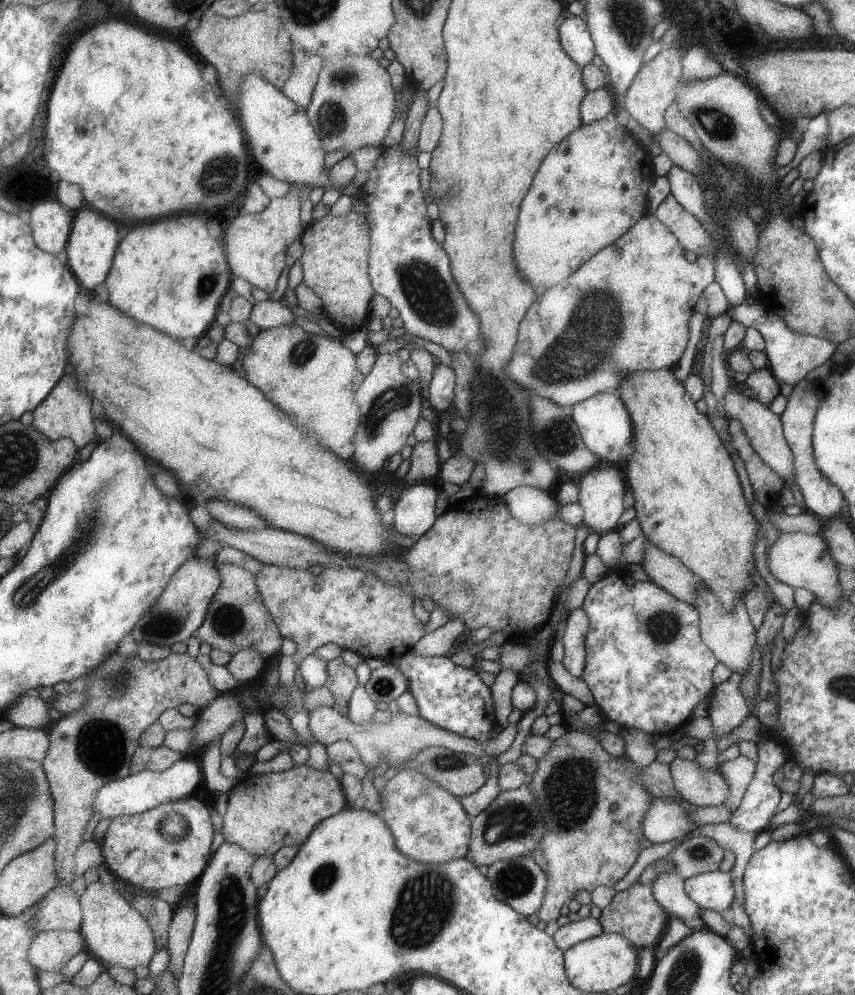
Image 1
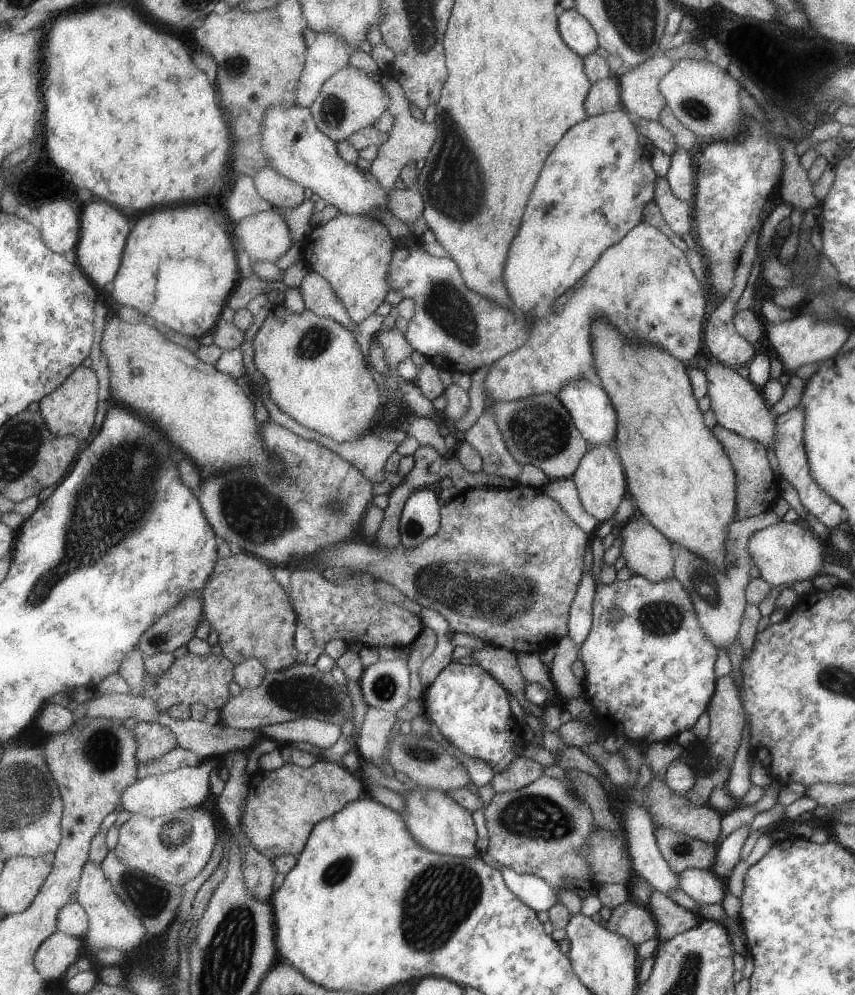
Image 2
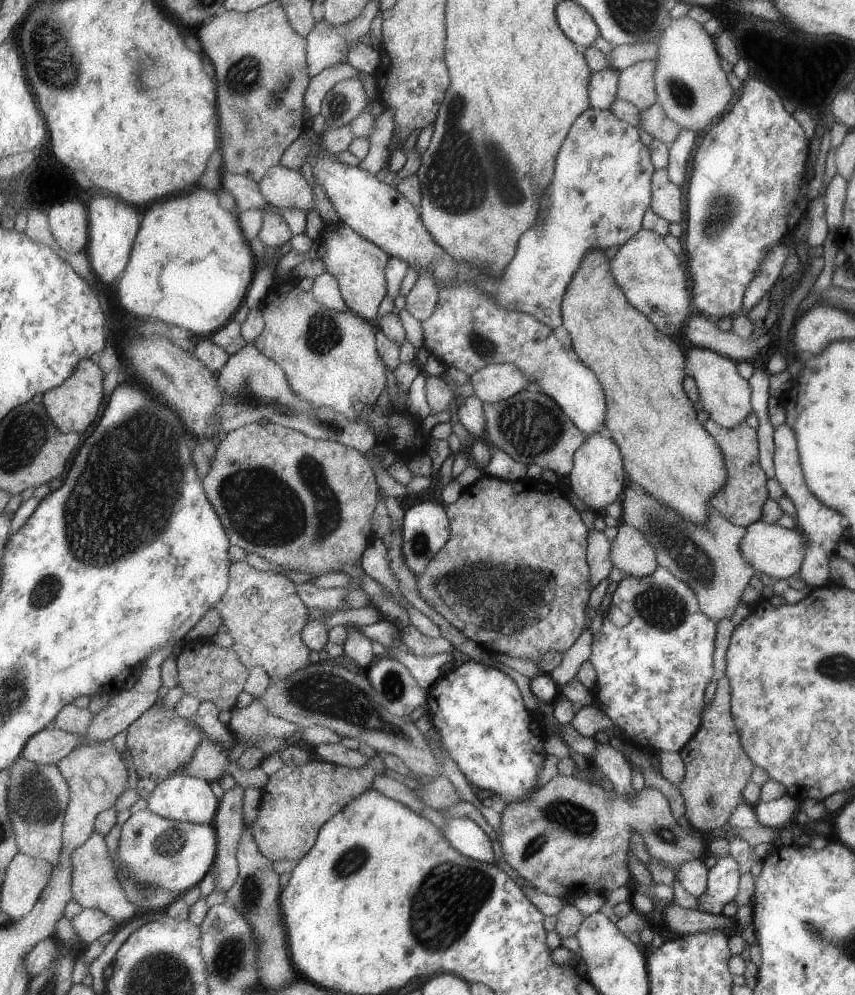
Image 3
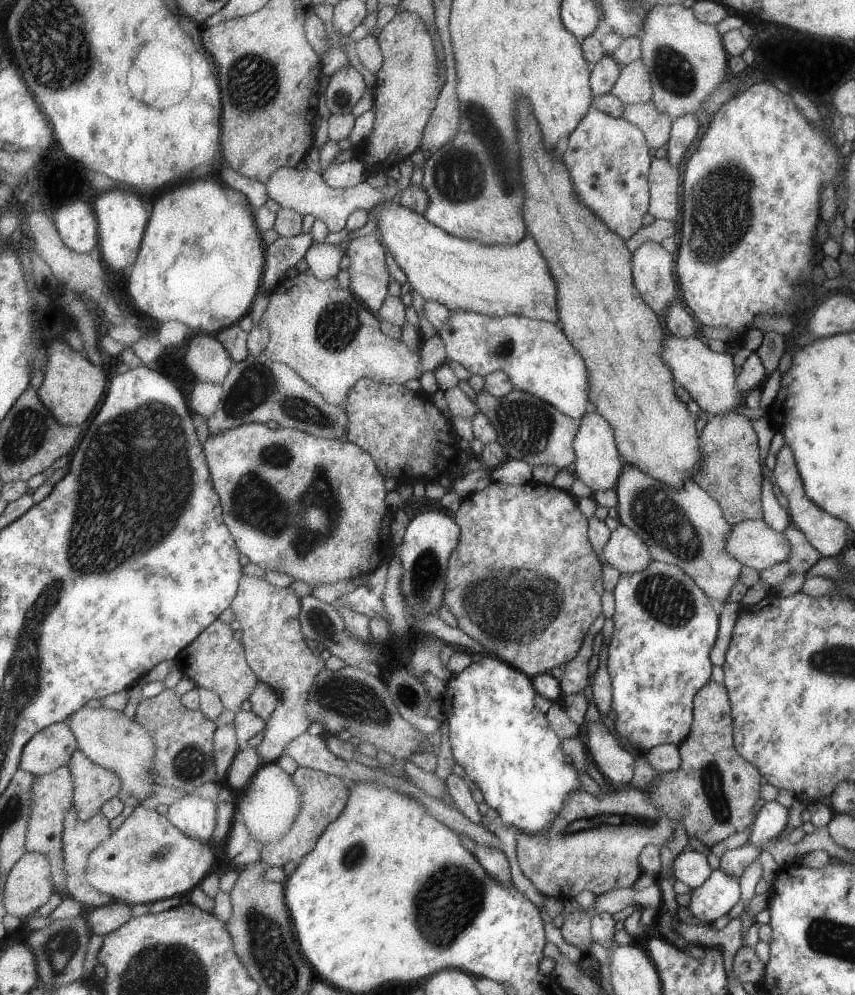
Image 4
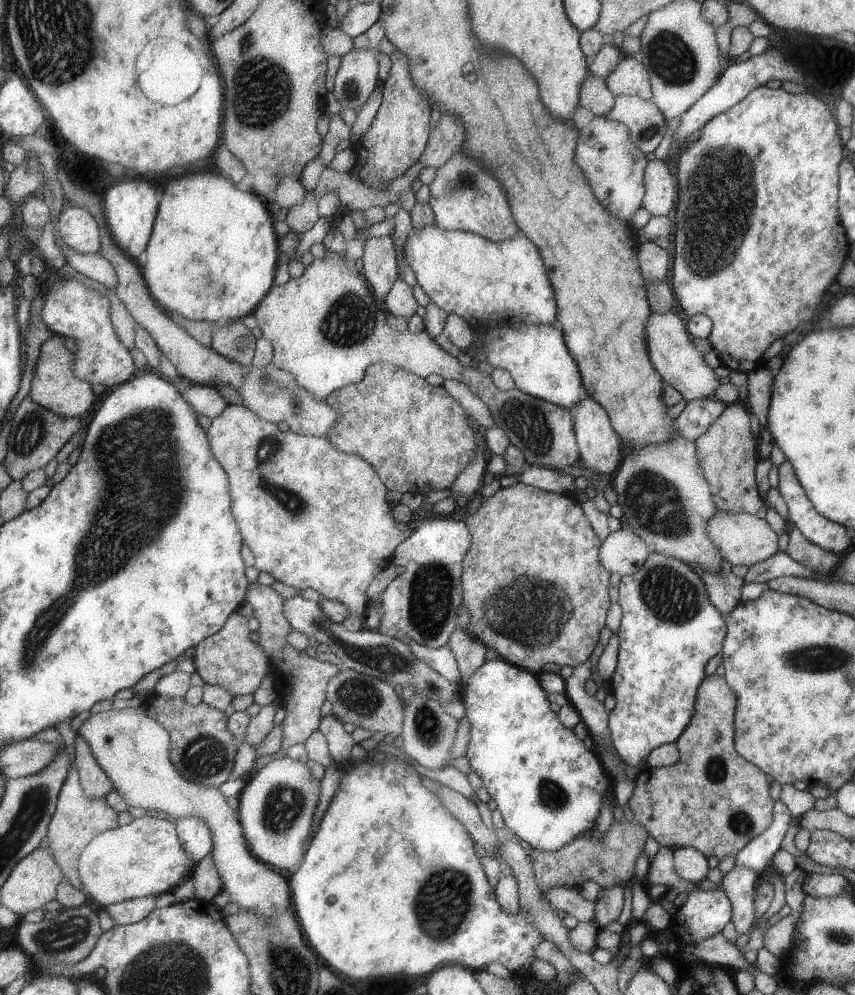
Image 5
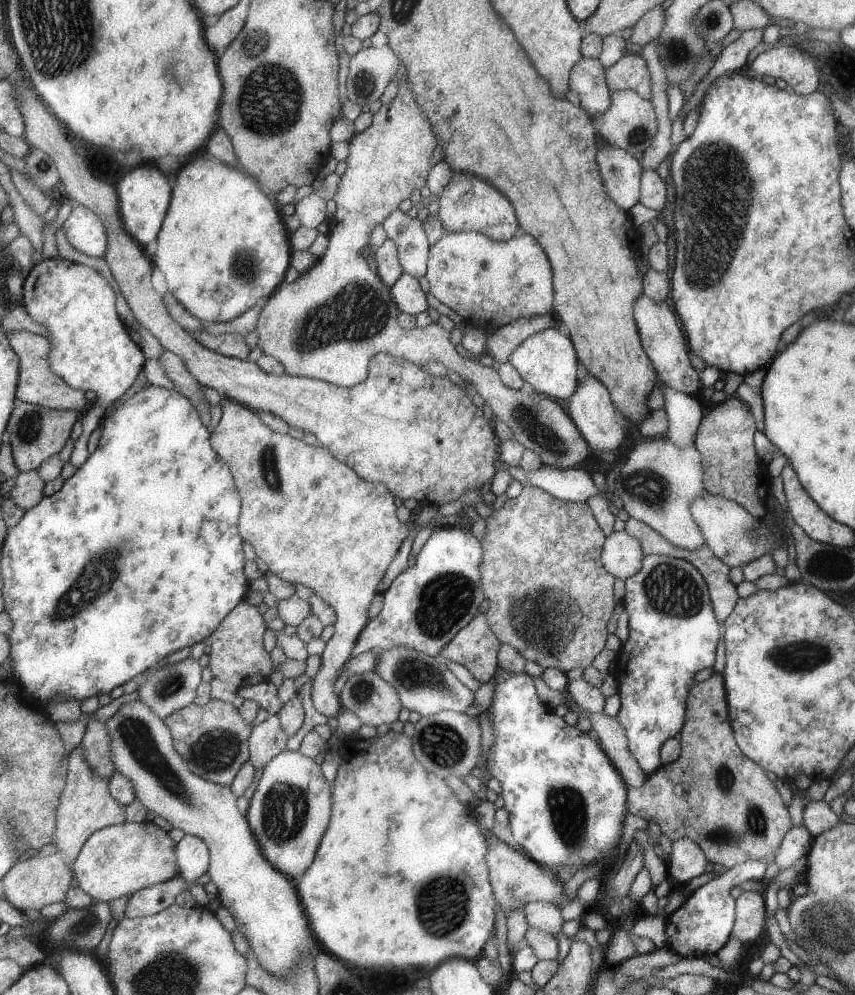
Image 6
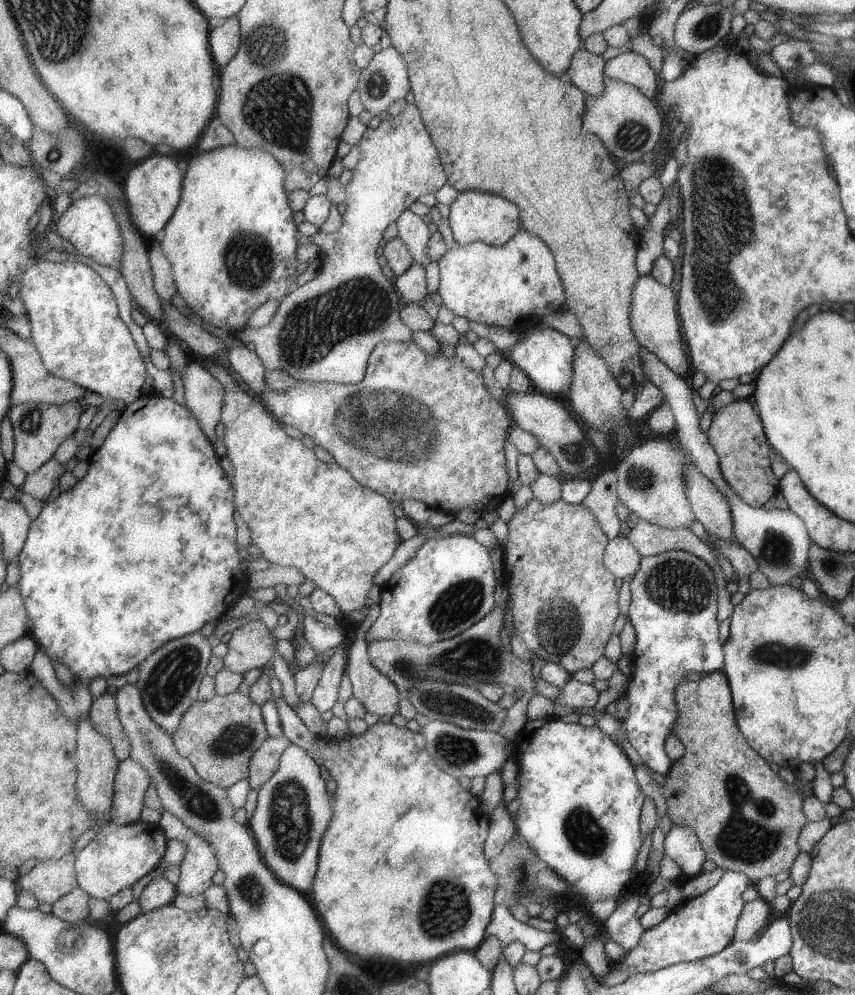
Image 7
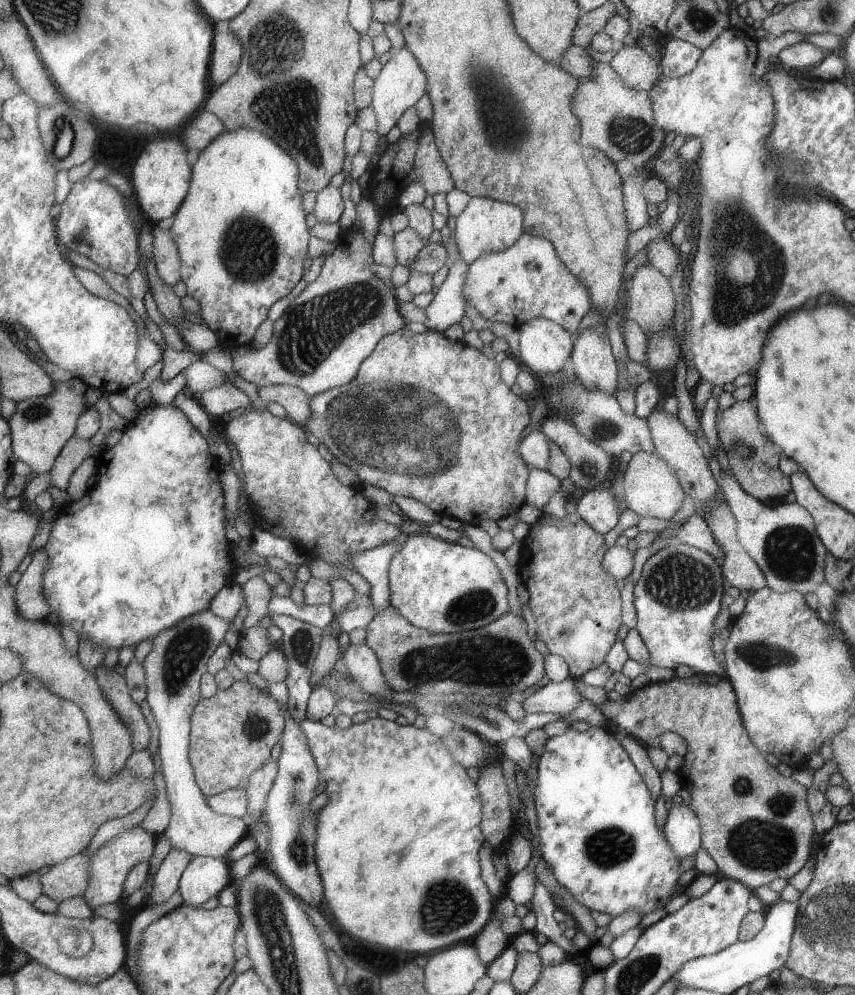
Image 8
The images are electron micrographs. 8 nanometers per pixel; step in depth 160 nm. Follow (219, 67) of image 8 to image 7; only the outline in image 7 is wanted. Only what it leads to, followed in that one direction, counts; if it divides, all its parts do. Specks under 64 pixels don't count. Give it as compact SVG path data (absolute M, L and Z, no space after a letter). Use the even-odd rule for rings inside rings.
M238 15L214 28L210 32L210 43L215 62L221 70L235 58L242 43L242 24Z

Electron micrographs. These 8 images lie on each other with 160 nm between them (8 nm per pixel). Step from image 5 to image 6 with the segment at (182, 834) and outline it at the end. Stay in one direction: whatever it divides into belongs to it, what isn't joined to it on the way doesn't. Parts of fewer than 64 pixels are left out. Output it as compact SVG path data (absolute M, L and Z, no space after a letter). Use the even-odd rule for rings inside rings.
M186 833L177 842L175 852L178 855L179 874L188 882L188 890L197 904L214 908L219 903L218 899L211 898L206 885L198 883L200 877L210 869L212 856L208 844L199 836Z

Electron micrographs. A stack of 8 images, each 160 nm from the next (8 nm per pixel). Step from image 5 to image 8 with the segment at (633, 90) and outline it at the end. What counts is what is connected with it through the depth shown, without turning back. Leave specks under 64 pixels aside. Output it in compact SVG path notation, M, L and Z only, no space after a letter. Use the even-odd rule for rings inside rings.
M629 41L617 46L615 55L608 63L622 77L622 83L628 89L648 92L661 76L658 62Z

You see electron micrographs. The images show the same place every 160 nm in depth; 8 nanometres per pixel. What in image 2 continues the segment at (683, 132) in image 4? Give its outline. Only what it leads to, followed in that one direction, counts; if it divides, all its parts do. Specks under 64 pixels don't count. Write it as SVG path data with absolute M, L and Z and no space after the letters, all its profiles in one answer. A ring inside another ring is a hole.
M675 146L673 154L670 156L670 166L667 170L665 180L678 200L691 203L695 198L695 186L693 186L693 170L689 154L685 150Z

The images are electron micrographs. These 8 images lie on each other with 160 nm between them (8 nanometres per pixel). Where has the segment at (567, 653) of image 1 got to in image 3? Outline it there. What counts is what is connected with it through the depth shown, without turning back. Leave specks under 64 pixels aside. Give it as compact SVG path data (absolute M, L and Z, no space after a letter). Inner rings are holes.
M592 529L587 539L587 564L589 565L589 582L592 589L611 570L612 562L609 556L610 542L604 531Z

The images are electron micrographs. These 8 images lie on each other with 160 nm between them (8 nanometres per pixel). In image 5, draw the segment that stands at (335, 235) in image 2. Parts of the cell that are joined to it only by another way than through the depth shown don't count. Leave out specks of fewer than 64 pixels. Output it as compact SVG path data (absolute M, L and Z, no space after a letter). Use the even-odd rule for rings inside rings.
M393 235L372 237L367 240L364 249L362 272L374 295L385 301L394 284L401 278Z

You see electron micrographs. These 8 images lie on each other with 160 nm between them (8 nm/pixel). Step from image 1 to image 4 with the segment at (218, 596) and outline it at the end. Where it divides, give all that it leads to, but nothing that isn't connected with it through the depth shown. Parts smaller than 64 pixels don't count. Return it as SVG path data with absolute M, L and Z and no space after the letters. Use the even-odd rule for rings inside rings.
M244 574L231 609L241 622L242 640L251 668L257 673L259 681L267 682L279 693L280 701L266 722L264 738L257 746L262 764L270 763L284 756L289 743L311 728L314 720L308 713L310 692L315 677L325 669L325 660L315 656L307 646L300 620L302 597L292 588L277 587L272 582L269 584L264 576Z

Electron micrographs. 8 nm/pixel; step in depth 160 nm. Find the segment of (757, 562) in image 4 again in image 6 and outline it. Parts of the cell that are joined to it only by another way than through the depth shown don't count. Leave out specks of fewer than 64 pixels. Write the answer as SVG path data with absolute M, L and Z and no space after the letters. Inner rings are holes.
M703 488L702 495L691 504L690 511L702 529L707 548L728 567L741 566L769 552L771 542L765 525L735 501L709 494Z

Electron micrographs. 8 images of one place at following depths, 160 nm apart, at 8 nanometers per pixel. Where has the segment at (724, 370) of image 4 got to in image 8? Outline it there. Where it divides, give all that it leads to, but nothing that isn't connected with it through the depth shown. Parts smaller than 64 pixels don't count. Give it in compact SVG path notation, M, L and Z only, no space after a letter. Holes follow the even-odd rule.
M647 263L639 265L631 275L627 292L625 294L624 316L634 320L641 330L649 337L653 332L668 330L667 324L673 318L675 310L675 295L670 285L670 280L654 267Z

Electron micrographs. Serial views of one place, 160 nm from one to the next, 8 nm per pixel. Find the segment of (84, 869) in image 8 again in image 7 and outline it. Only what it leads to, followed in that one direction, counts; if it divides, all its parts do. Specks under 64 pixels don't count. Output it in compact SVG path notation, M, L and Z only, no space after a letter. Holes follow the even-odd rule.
M69 853L61 860L41 861L26 875L18 876L19 890L29 890L39 903L54 905L57 900L80 886L76 871L77 853Z

